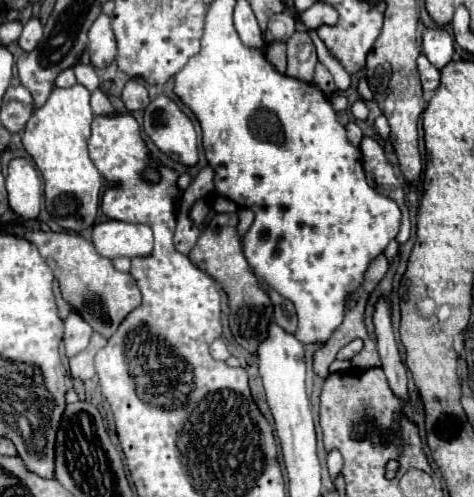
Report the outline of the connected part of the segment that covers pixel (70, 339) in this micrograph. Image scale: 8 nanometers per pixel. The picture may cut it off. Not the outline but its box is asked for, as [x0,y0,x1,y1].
[65,312,93,358]

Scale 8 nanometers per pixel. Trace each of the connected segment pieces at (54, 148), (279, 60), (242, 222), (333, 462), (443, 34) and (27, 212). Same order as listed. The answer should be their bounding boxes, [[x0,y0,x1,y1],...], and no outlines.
[[23,84,101,232],[267,42,287,74],[237,208,253,236],[327,450,343,480],[423,28,453,68],[7,158,41,218]]

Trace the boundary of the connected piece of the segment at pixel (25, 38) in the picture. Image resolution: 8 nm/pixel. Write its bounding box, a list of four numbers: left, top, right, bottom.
[19,18,43,52]

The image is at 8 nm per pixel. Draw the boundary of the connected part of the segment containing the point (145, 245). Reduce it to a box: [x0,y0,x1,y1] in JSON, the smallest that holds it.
[91,220,153,258]

